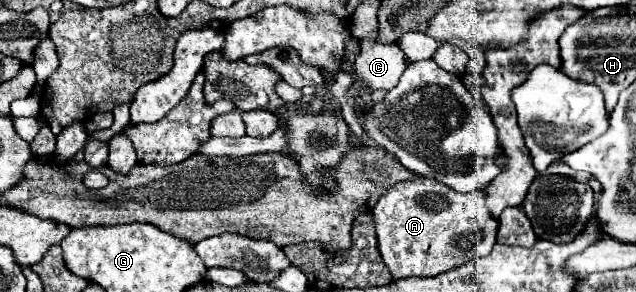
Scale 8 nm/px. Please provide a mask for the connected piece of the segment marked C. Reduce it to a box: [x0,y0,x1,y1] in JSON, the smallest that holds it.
[347,39,405,95]

